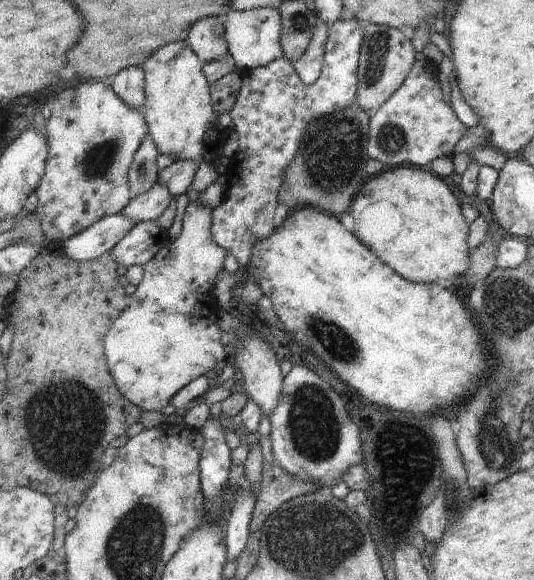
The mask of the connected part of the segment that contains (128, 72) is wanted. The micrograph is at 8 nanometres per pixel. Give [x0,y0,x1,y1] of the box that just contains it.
[112,66,145,109]

